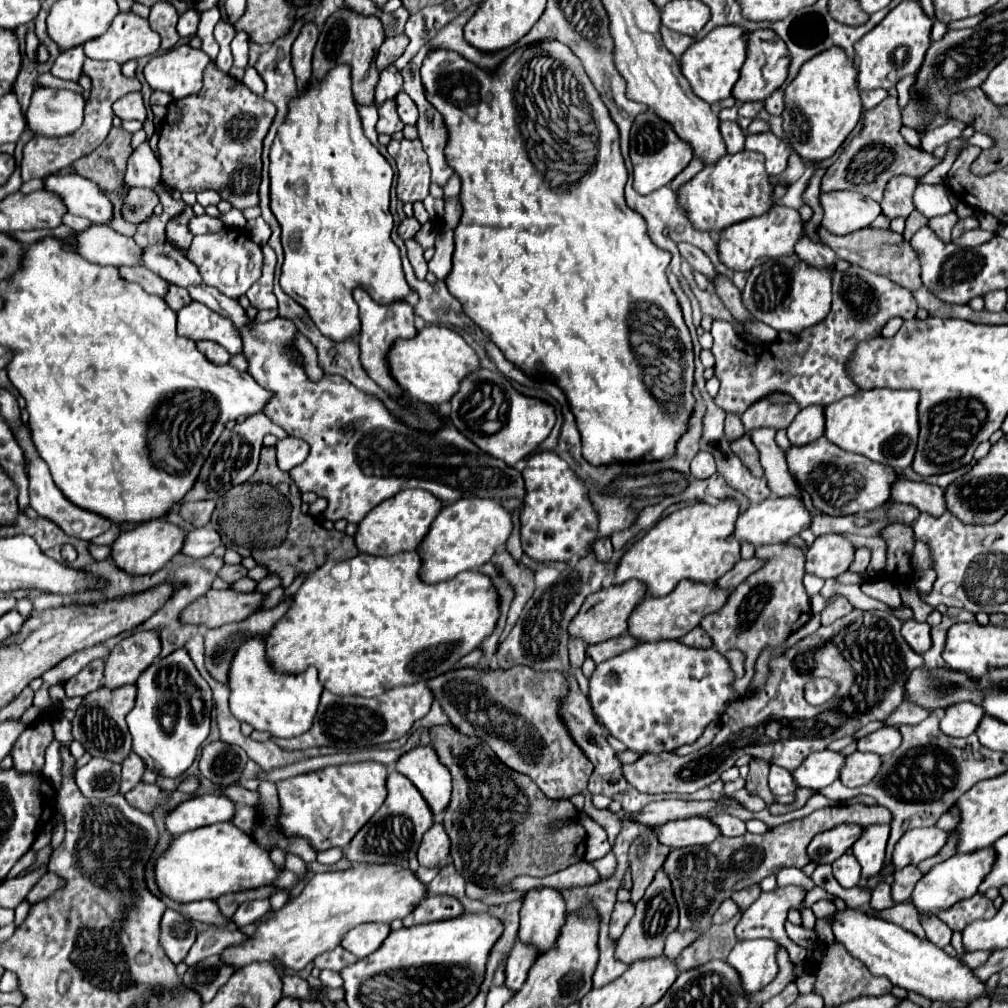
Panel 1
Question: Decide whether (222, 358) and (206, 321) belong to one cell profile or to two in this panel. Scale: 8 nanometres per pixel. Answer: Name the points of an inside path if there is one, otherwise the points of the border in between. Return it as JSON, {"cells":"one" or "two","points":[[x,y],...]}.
{"cells":"two","points":[[196,342],[203,340],[213,341],[218,343],[218,345],[222,345],[231,356]]}

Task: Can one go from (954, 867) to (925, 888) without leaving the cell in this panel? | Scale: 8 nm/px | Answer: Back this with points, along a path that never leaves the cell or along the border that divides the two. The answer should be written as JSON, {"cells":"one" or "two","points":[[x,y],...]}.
{"cells":"one","points":[[941,882]]}

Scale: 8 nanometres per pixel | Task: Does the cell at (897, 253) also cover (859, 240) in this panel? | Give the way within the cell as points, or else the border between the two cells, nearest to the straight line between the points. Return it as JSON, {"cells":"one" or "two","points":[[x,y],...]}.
{"cells":"one","points":[[878,246]]}

